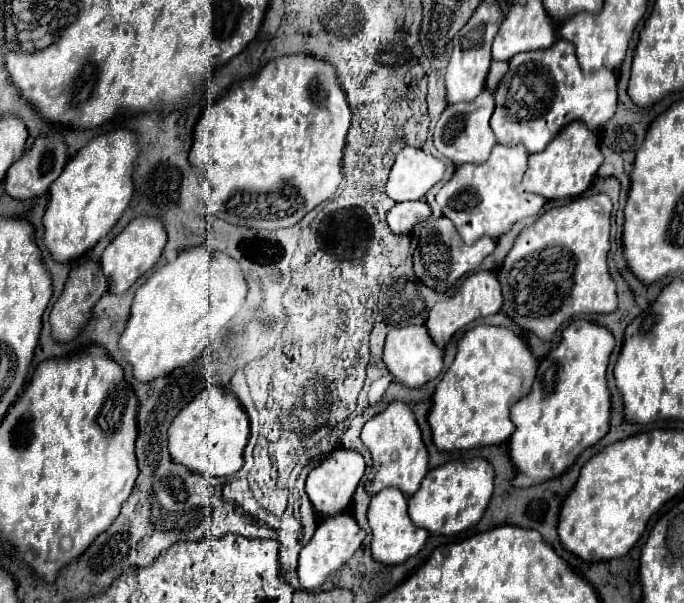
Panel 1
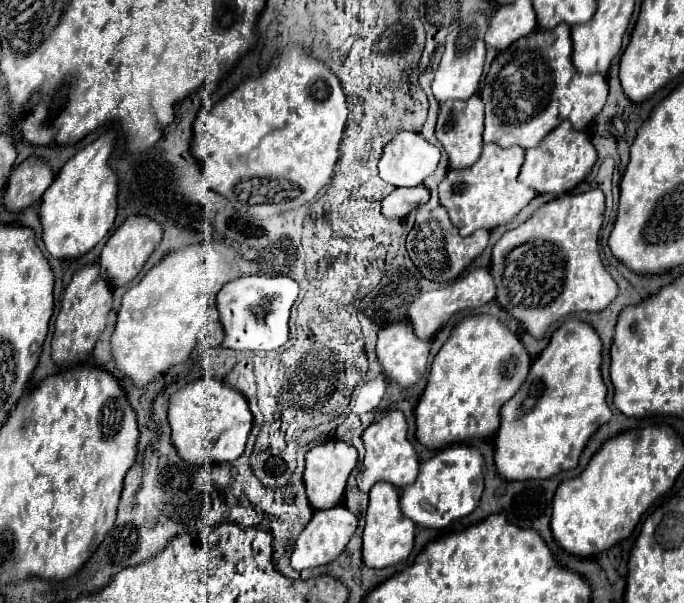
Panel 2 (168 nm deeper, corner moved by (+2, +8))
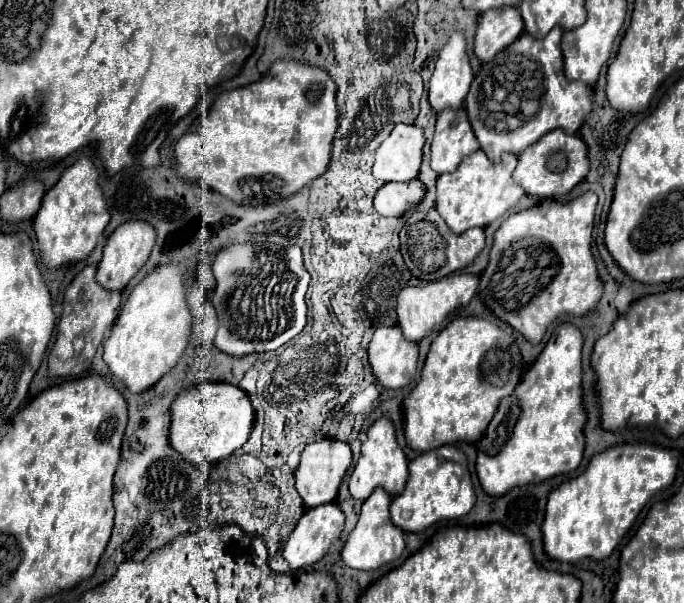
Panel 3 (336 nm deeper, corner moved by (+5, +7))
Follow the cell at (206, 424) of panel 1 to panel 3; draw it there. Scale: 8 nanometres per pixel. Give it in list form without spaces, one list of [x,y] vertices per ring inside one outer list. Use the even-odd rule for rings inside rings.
[[[206,382],[178,394],[172,404],[170,444],[186,462],[218,462],[238,450],[250,436],[254,424],[254,408],[248,394],[226,382]]]

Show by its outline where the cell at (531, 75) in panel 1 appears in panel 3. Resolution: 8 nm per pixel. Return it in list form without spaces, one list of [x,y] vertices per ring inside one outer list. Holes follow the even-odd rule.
[[[552,28],[540,40],[522,34],[494,60],[482,64],[482,70],[472,80],[466,112],[480,150],[492,162],[498,162],[504,152],[518,156],[550,130],[562,128],[566,134],[576,134],[592,108],[592,88],[564,76],[560,38],[560,28]]]

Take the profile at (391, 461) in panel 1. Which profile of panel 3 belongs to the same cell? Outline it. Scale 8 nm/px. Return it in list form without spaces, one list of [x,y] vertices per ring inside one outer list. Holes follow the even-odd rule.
[[[380,418],[368,428],[368,438],[362,444],[358,464],[354,466],[354,472],[348,480],[350,494],[354,498],[366,500],[374,492],[374,488],[380,486],[380,488],[388,490],[390,496],[398,496],[398,494],[402,494],[402,490],[406,486],[406,480],[408,480],[408,460],[406,460],[402,448],[398,446],[398,442],[396,442],[394,426],[388,418]]]

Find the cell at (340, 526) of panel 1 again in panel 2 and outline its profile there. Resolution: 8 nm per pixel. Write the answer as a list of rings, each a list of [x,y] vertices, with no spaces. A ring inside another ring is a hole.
[[[343,505],[315,511],[313,519],[309,521],[309,525],[303,529],[303,533],[295,541],[295,549],[291,553],[291,567],[295,571],[303,571],[303,569],[313,569],[313,567],[331,563],[343,553],[355,529],[357,529],[357,517]]]

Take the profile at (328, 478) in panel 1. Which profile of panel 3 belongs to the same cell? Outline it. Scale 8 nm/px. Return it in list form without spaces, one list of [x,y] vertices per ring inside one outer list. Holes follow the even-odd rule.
[[[322,438],[316,440],[312,444],[308,444],[300,456],[300,466],[294,472],[296,478],[296,490],[300,494],[300,498],[304,500],[304,504],[308,508],[320,506],[320,504],[328,504],[336,500],[338,488],[342,484],[342,478],[346,474],[346,470],[352,464],[352,450],[346,442],[336,440],[336,438]]]

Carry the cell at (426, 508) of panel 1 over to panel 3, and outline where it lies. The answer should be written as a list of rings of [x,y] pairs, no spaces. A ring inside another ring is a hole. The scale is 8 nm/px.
[[[442,446],[416,456],[408,464],[408,482],[400,496],[390,504],[392,522],[406,532],[422,532],[438,520],[460,518],[472,510],[476,502],[466,456],[456,446]]]

